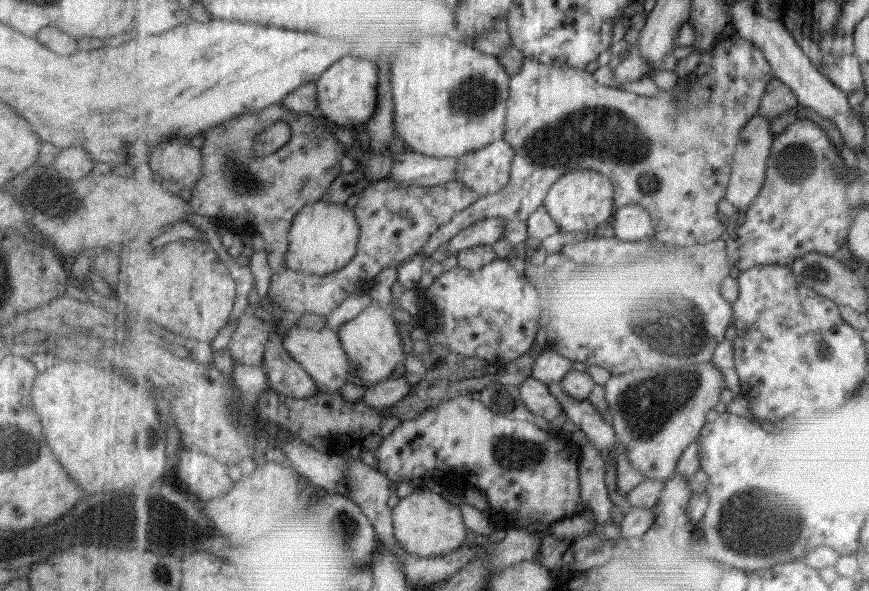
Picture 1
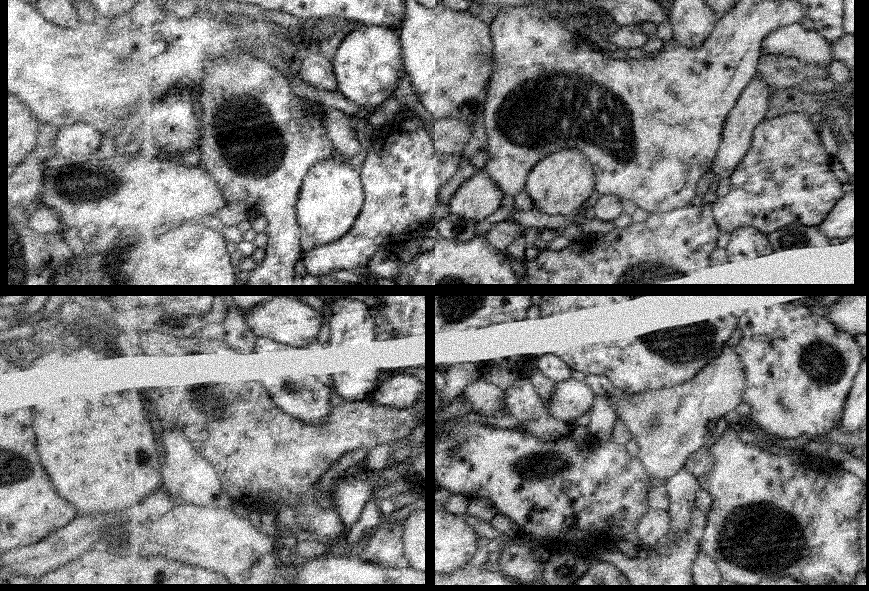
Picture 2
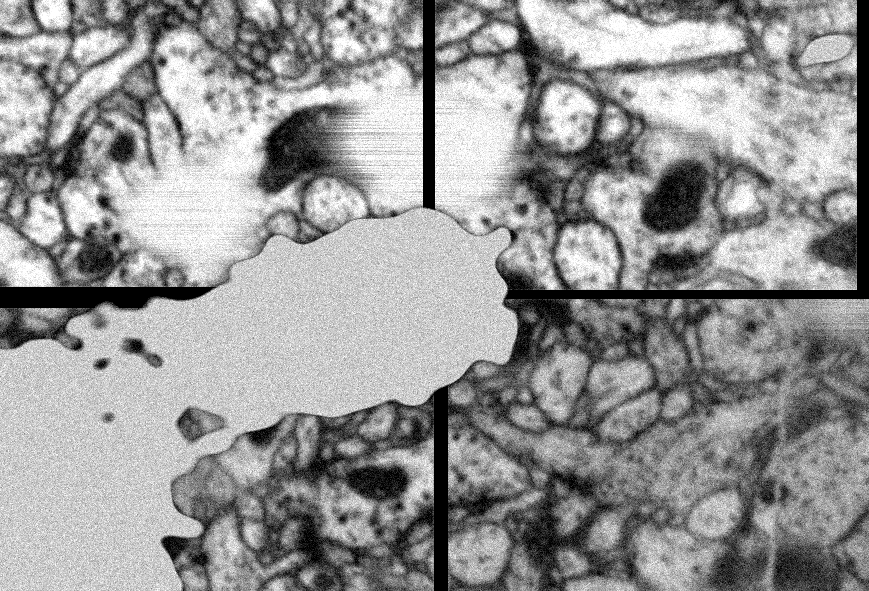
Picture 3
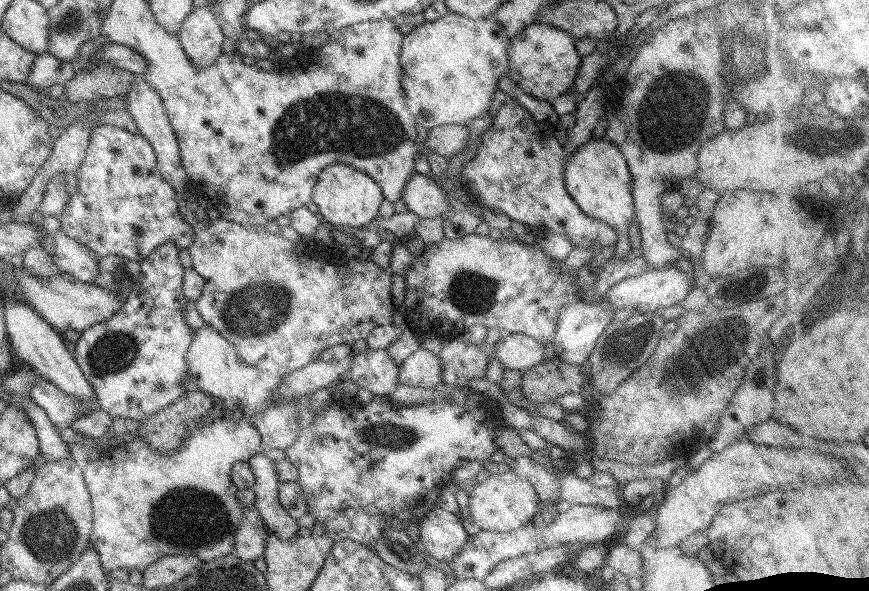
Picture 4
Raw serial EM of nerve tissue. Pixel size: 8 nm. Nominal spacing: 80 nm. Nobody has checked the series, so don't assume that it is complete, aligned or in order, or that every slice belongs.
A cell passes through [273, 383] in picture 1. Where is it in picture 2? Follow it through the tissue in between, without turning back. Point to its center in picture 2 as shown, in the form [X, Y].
[297, 392]

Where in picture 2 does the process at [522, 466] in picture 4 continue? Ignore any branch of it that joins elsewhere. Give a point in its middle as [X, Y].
[387, 546]

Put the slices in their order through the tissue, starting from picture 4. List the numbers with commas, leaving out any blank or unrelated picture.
4, 2, 3, 1

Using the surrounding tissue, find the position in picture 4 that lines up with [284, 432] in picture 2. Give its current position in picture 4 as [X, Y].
[649, 381]

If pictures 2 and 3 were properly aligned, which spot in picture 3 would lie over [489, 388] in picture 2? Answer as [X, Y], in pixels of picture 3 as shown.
[420, 411]

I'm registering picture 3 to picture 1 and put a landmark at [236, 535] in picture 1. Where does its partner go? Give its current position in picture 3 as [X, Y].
[675, 576]

